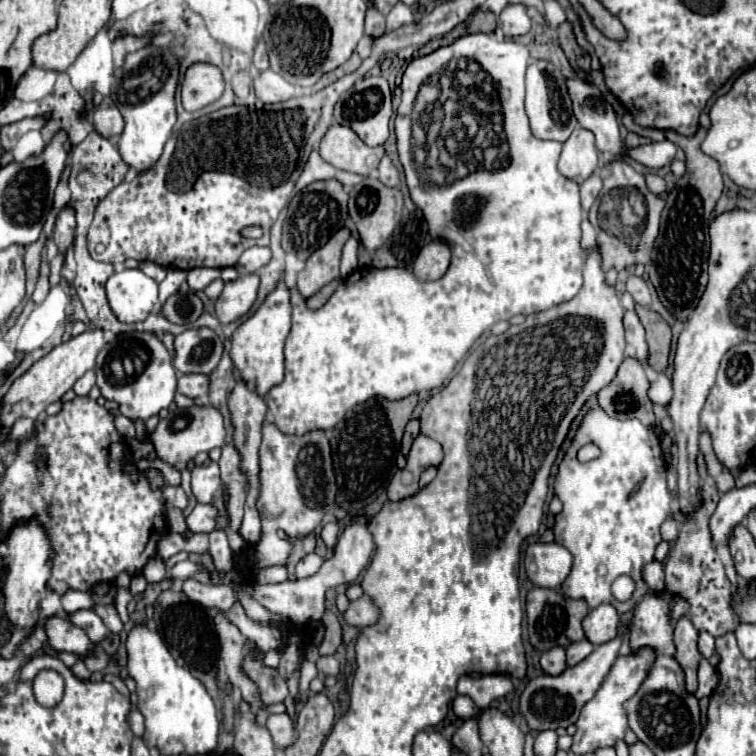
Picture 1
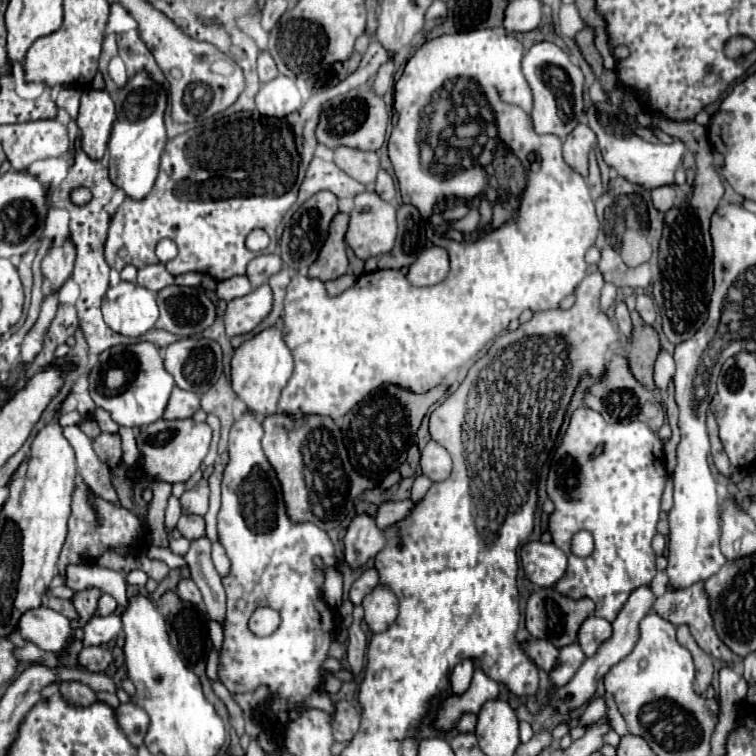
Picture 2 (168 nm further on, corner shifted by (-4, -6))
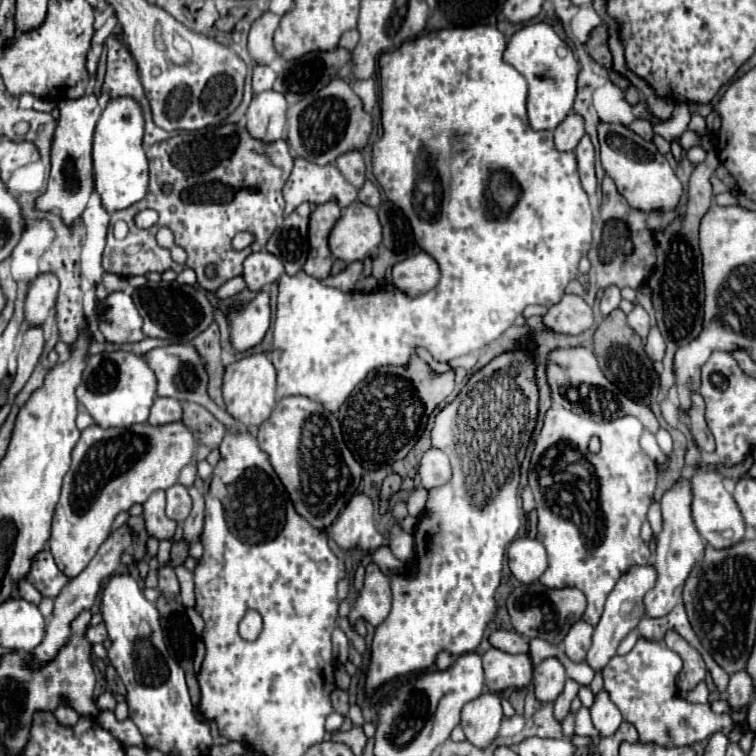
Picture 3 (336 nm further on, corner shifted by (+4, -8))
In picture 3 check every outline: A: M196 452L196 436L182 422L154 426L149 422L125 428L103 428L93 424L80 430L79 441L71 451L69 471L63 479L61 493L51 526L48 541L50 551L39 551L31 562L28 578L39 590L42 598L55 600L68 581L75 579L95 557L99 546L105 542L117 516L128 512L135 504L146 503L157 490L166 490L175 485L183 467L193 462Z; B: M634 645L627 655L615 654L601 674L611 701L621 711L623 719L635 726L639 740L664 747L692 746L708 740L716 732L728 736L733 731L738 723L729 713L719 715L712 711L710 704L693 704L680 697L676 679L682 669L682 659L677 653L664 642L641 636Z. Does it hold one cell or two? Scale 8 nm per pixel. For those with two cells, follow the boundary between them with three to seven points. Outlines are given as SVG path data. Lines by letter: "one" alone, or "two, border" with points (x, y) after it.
A: two, border (50, 551), (54, 563), (68, 580)
B: one

